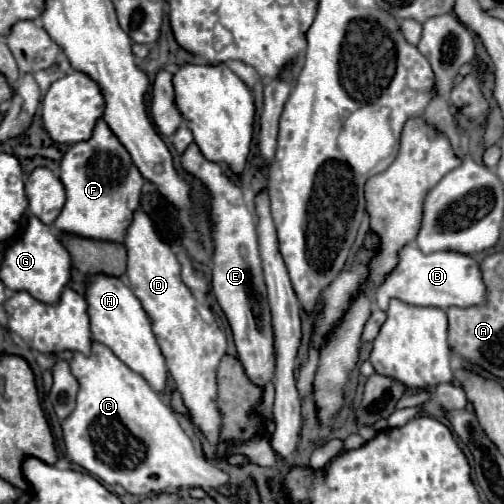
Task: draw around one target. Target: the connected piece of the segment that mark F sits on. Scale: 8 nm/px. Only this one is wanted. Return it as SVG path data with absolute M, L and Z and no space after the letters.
M103 119L97 121L89 141L75 143L67 149L61 159L59 177L67 199L55 221L57 231L103 241L123 241L125 229L139 207L143 183L129 151L119 143L117 137L113 139L113 131Z

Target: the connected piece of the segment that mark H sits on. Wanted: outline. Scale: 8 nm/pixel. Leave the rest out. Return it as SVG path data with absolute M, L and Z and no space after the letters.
M105 273L91 275L85 287L85 299L87 299L87 315L89 315L93 339L107 345L125 365L141 373L155 391L163 391L167 383L165 357L157 345L147 313L143 311L133 291L123 283L123 279Z

